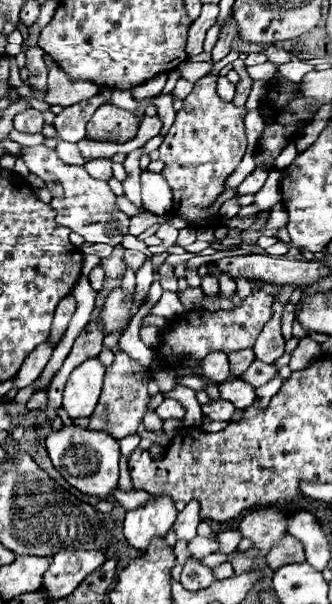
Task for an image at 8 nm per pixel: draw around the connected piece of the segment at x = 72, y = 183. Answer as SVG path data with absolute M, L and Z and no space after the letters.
M46 145L38 147L26 147L22 151L22 159L28 165L30 173L44 179L44 185L52 193L52 209L56 211L56 223L68 227L70 231L84 237L86 243L108 243L118 245L122 241L122 235L128 233L128 215L124 215L116 205L116 195L110 191L106 181L90 177L82 167L68 165L58 159L54 149L48 149Z

